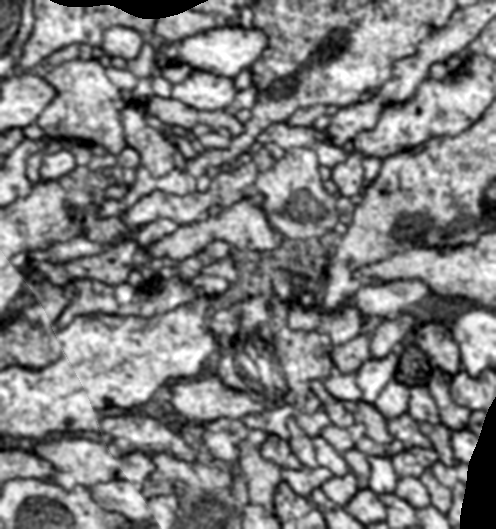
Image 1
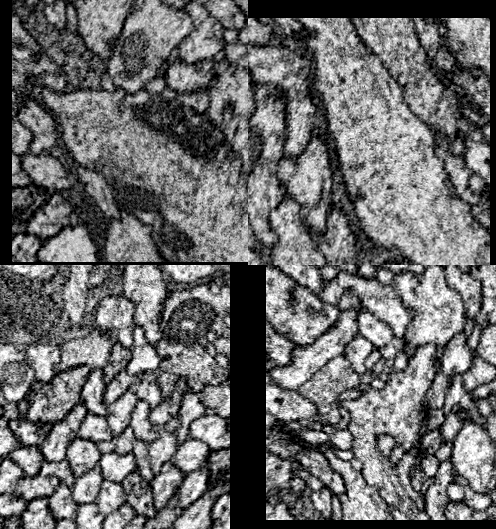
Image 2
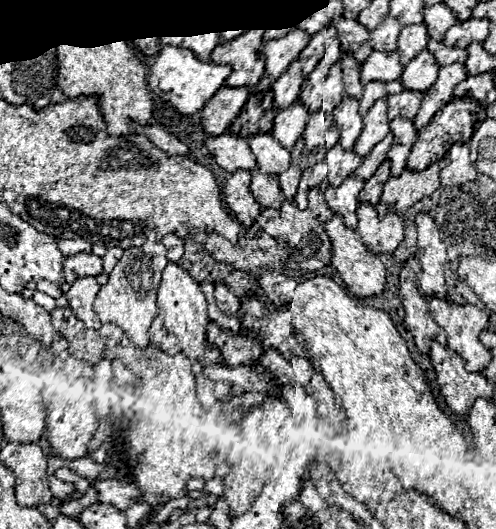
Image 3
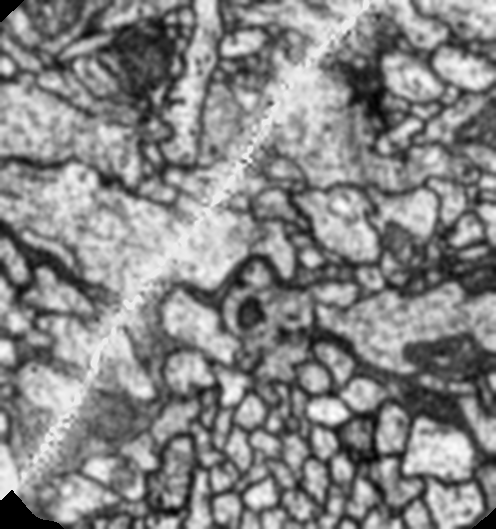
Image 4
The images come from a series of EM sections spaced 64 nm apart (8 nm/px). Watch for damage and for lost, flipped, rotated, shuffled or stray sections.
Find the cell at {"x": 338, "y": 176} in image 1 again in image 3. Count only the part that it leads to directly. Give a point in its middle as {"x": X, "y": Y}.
{"x": 75, "y": 267}

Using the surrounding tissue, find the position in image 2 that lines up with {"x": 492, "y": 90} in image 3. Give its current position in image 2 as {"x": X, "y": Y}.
{"x": 12, "y": 430}

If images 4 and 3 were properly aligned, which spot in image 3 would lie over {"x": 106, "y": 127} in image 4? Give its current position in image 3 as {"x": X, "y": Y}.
{"x": 358, "y": 497}

